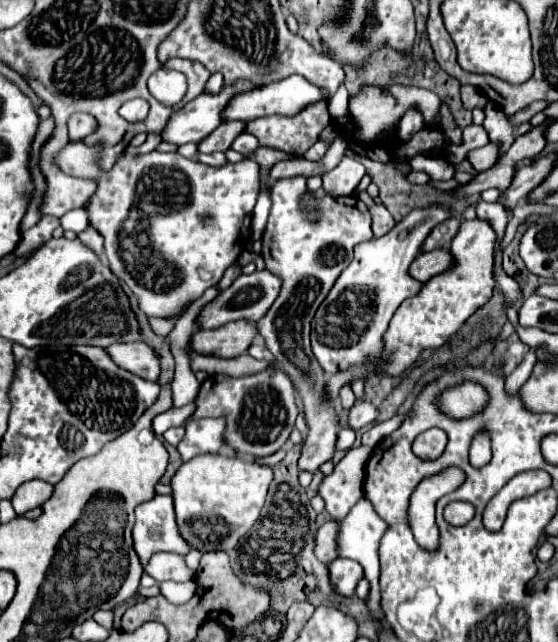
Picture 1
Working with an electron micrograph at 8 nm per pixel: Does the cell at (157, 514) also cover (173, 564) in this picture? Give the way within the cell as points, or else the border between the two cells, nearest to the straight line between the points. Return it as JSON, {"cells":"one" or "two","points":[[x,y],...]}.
{"cells":"two","points":[[144,566],[147,566],[149,559],[151,559],[151,557],[158,552],[176,553],[177,555],[184,556]]}

